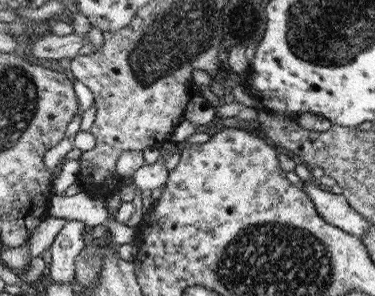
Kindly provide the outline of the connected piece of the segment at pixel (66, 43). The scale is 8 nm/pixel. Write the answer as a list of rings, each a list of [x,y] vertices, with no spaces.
[[[89,27],[86,34],[75,35],[74,33],[68,36],[54,36],[53,34],[45,34],[37,40],[31,42],[31,54],[34,59],[59,60],[66,56],[75,56],[78,50],[91,44],[95,49],[93,54],[98,54],[103,46],[102,32],[99,32],[95,27]]]

